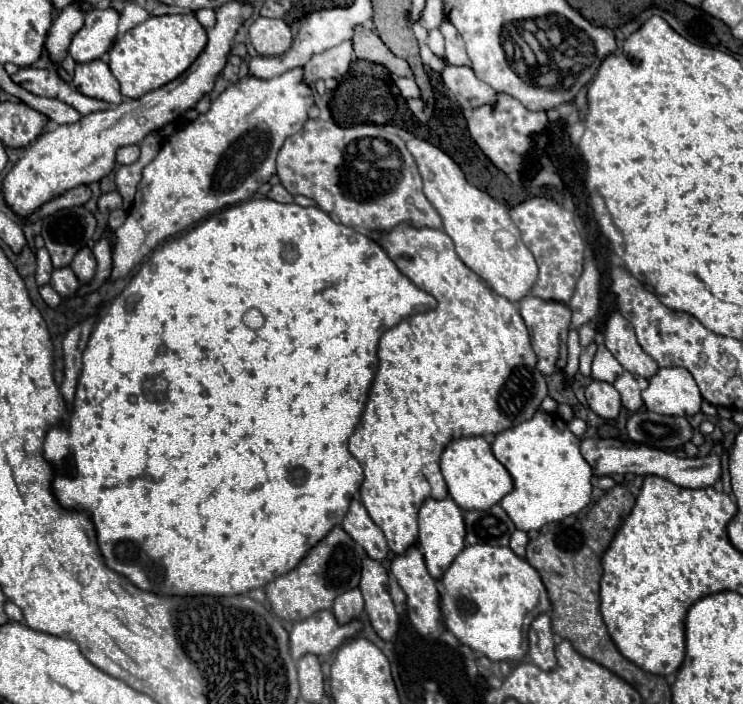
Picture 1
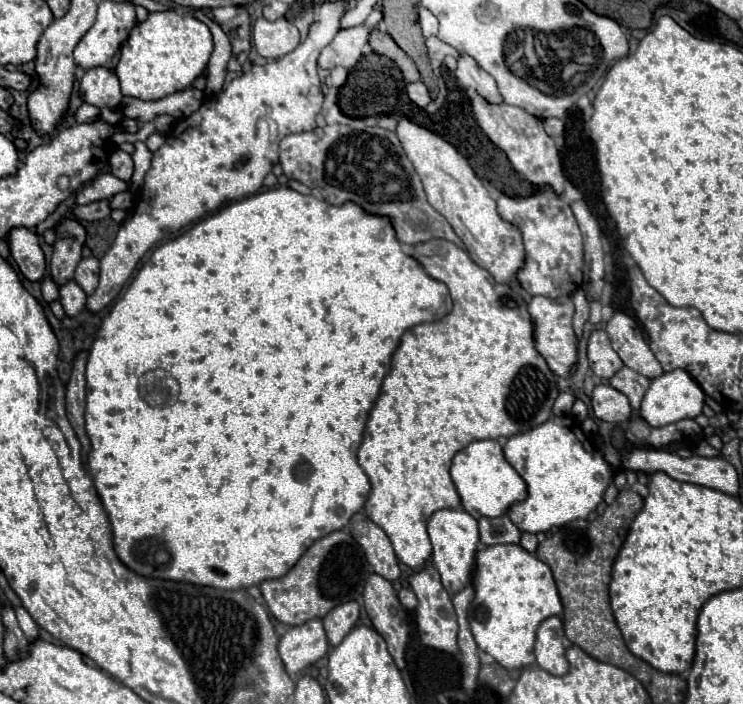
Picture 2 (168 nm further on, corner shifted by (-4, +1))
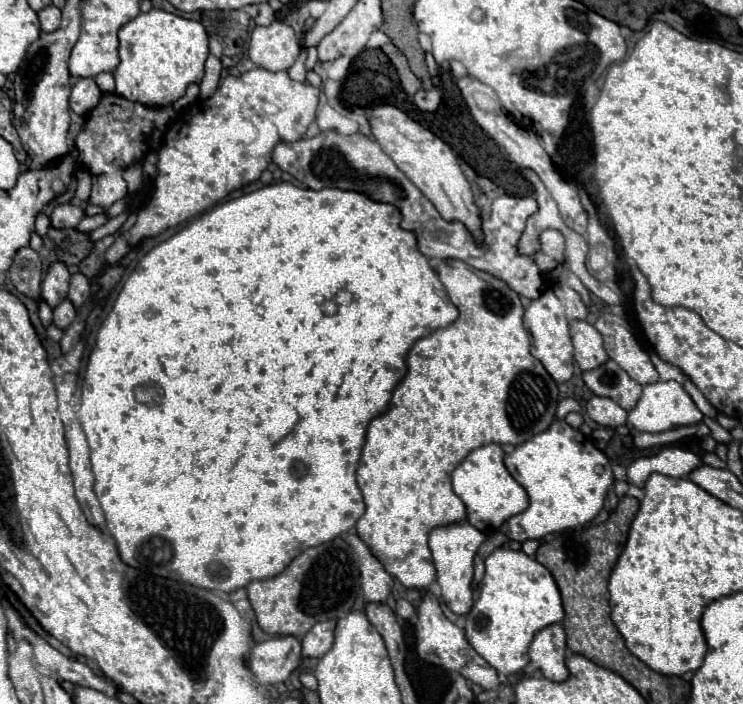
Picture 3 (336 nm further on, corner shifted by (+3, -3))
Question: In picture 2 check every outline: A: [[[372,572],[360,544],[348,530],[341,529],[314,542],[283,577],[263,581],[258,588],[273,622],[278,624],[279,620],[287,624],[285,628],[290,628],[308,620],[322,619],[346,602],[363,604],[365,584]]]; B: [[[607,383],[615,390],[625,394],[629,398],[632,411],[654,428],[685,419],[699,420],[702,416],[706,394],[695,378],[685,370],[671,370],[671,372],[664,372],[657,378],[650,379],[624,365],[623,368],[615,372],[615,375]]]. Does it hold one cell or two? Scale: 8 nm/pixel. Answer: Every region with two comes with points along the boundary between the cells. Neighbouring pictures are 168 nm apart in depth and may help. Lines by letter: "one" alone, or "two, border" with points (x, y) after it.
A: one
B: two, border (651, 379), (643, 396), (637, 412)

